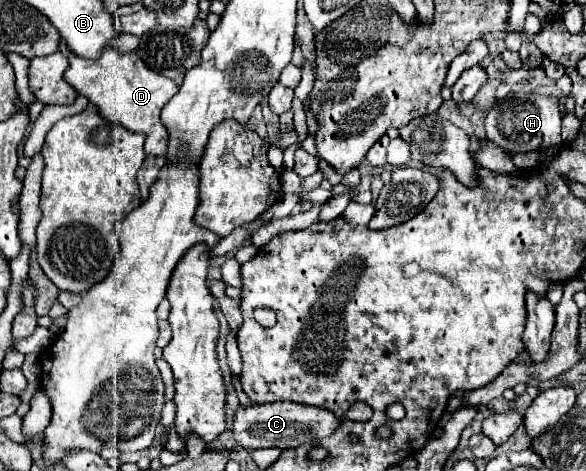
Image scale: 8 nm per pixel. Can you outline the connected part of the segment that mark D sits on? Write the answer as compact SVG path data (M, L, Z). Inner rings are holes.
M61 41L59 51L69 59L69 69L65 71L65 81L85 95L103 117L117 121L129 131L145 133L145 155L159 157L167 155L169 149L169 129L161 123L161 109L165 103L179 91L173 79L163 77L161 73L149 69L137 53L119 55L113 47L105 47L99 59L83 59L67 51L65 41Z

